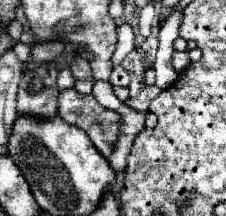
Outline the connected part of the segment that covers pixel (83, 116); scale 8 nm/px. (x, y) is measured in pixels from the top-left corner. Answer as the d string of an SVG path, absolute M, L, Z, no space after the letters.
M74 88L62 90L58 96L58 116L82 128L102 156L110 156L114 138L120 130L116 112L100 106L92 94L80 94Z

